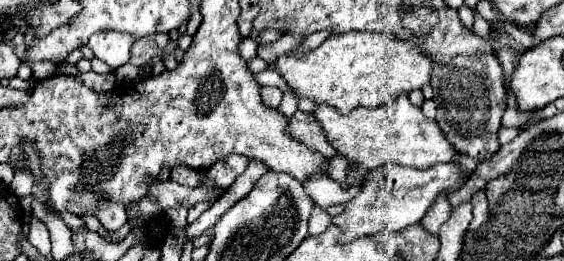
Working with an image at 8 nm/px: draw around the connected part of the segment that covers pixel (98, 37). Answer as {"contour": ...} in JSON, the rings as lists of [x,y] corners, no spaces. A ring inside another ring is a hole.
{"contour":[[[97,32],[89,38],[87,46],[99,60],[107,62],[115,70],[129,62],[131,46],[135,40],[135,36],[129,36],[125,32]]]}

